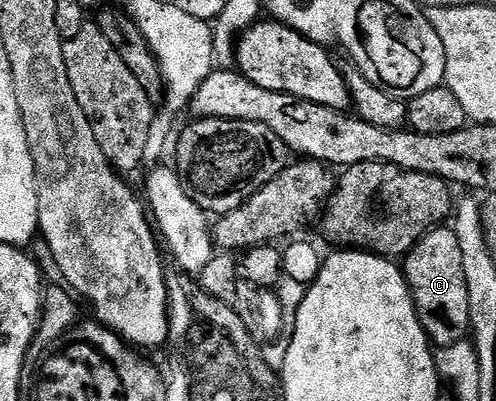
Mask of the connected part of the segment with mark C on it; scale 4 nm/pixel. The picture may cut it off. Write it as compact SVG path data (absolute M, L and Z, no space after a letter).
M438 225L428 231L403 259L405 280L413 295L419 321L430 337L432 346L440 349L466 342L470 334L467 313L467 281L463 277L463 257L459 253L459 237L452 226Z

